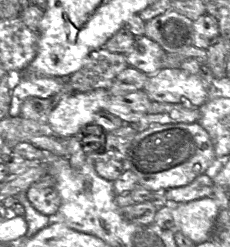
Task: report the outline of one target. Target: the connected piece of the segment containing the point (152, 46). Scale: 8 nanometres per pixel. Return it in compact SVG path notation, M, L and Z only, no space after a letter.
M146 35L138 37L132 49L125 54L129 66L153 75L164 67L164 50Z

